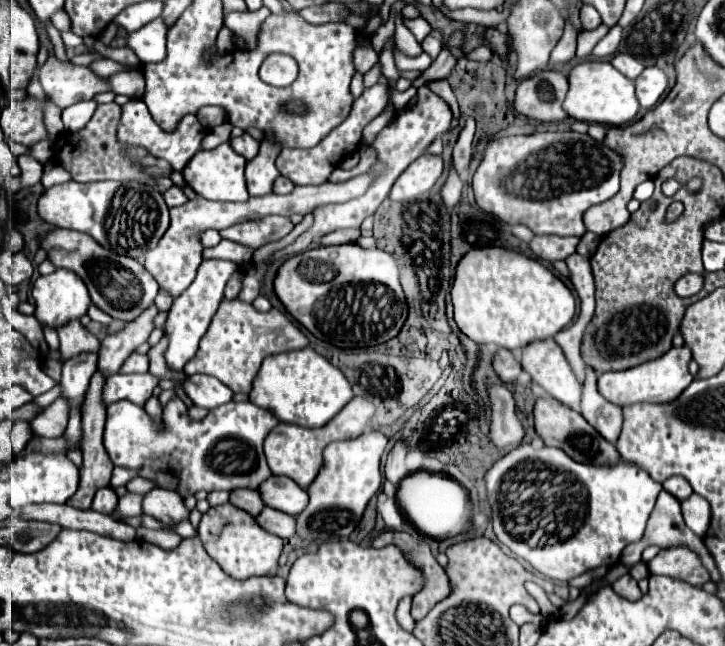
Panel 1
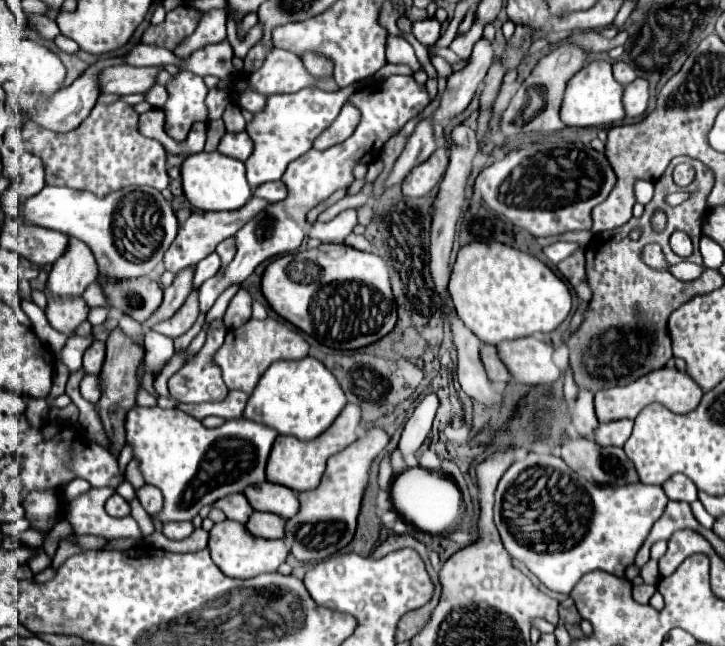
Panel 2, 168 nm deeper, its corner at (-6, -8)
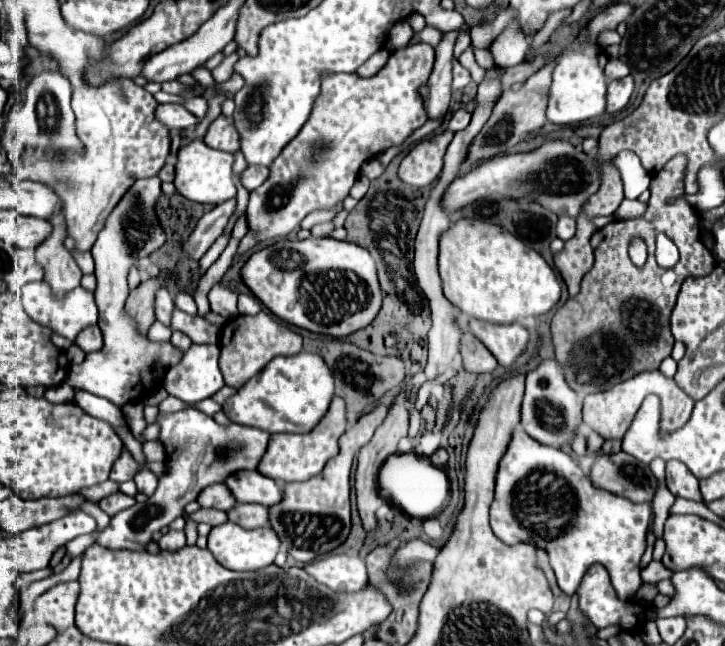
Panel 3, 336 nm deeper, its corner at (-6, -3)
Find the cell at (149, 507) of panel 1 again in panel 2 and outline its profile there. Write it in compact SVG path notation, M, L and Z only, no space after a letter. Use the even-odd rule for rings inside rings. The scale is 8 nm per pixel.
M144 485L142 489L136 491L136 495L138 495L138 499L140 499L140 503L142 503L142 507L146 509L148 515L160 513L160 509L162 509L162 493L160 493L160 489L156 489L152 485Z

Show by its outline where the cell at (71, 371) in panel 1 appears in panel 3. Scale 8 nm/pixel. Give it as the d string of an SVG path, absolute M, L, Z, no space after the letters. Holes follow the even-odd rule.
M94 324L92 328L84 328L84 332L80 332L80 336L76 338L76 344L84 350L84 352L94 352L102 348L102 332L100 328Z

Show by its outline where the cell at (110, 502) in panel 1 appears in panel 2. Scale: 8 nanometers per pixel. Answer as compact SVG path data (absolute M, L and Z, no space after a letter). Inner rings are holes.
M114 493L108 501L106 501L106 513L112 517L126 517L130 513L130 505L126 499L122 499L118 493Z

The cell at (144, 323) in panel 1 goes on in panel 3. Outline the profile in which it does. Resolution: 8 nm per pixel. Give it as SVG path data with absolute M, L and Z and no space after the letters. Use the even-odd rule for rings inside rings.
M236 198L218 204L216 208L212 208L208 214L204 214L200 218L196 230L192 232L190 240L186 242L186 252L190 254L190 258L200 260L204 256L204 252L212 246L212 242L224 232L234 210L236 210Z

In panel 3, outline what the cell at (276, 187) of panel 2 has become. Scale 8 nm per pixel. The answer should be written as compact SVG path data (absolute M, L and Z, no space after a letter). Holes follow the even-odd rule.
M246 166L246 170L240 174L240 182L248 192L256 190L266 178L268 178L268 168L260 166Z

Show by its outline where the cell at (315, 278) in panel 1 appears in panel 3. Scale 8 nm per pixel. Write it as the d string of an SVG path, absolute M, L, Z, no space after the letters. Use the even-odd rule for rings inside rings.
M334 238L272 242L244 262L240 276L280 320L332 338L346 338L368 326L382 304L376 264L368 250Z

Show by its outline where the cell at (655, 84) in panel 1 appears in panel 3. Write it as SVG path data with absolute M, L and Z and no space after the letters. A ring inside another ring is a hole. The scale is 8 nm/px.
M626 76L626 78L620 78L620 80L612 80L608 82L608 92L606 92L606 112L618 112L622 110L630 96L634 92L634 80L632 76Z

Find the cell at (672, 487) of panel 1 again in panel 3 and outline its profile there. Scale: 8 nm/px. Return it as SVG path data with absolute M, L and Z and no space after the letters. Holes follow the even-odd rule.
M678 460L666 462L666 486L678 498L702 502L702 494L700 494L696 476Z

